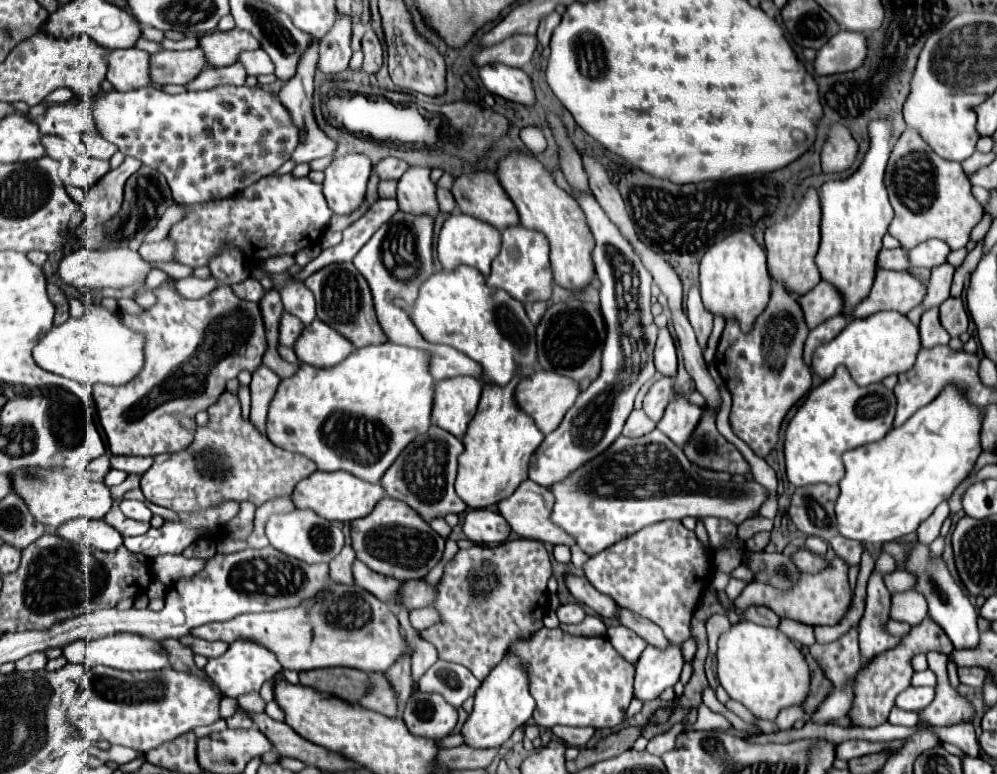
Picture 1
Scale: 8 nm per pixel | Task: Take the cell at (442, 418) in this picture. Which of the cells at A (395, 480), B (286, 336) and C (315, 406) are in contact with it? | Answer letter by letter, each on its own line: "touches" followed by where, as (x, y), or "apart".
A: touches (446, 431)
B: apart
C: touches (434, 402)

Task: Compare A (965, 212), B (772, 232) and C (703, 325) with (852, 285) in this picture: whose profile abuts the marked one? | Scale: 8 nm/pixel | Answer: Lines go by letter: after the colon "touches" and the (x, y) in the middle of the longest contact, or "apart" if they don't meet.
A: touches (885, 186)
B: touches (820, 236)
C: apart

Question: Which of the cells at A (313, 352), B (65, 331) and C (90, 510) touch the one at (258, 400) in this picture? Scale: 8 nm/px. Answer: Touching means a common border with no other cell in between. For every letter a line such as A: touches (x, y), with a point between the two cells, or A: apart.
A: apart
B: apart
C: apart

